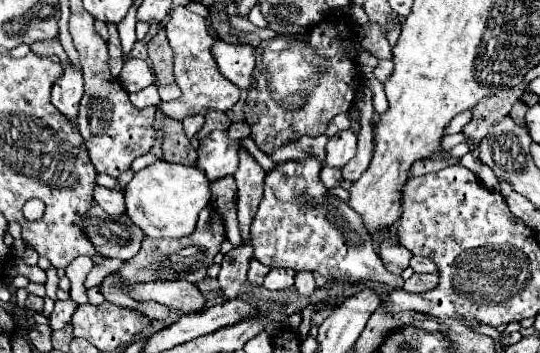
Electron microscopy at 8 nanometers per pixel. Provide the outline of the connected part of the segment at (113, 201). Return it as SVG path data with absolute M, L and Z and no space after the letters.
M96 186L94 188L94 202L98 206L102 206L110 216L118 216L126 210L124 208L124 196L118 190L112 190L112 188Z

